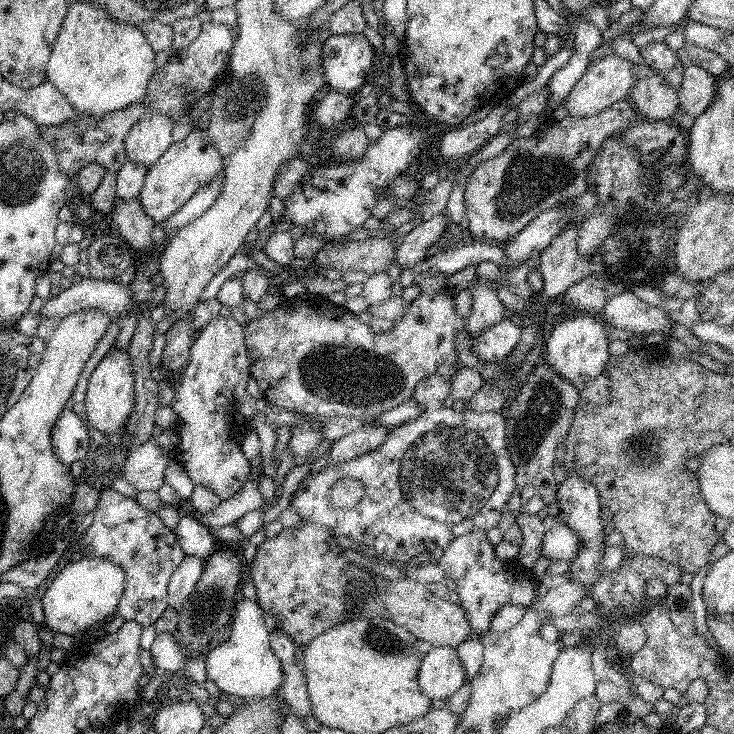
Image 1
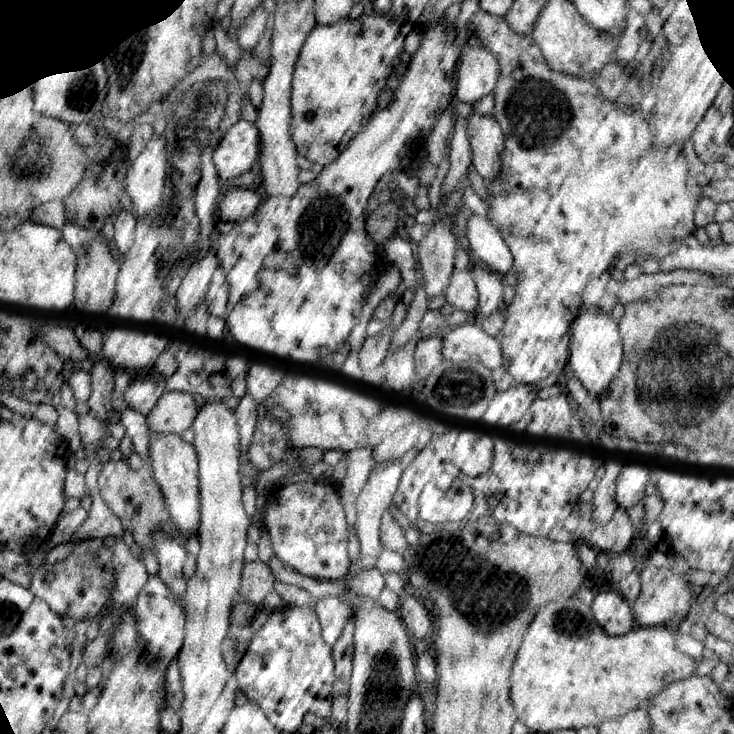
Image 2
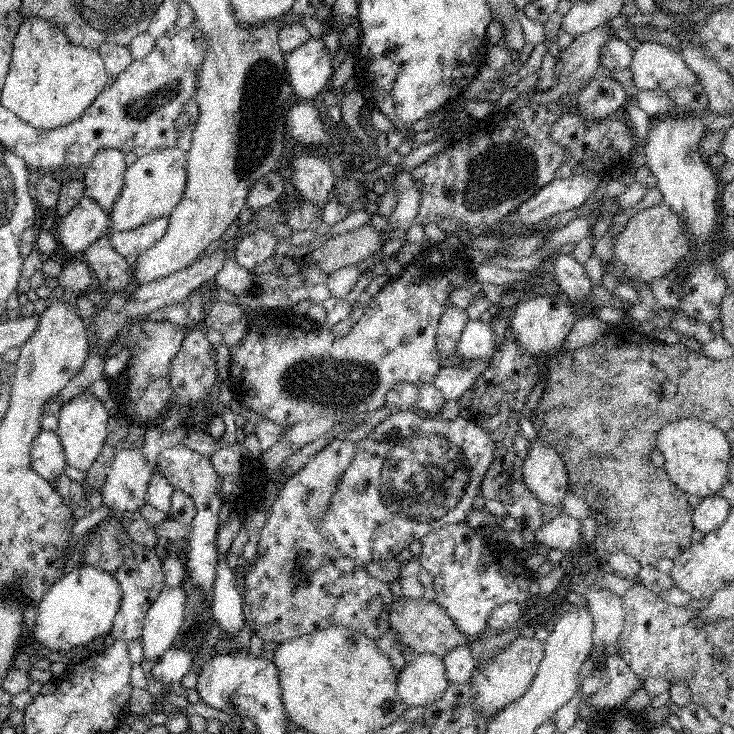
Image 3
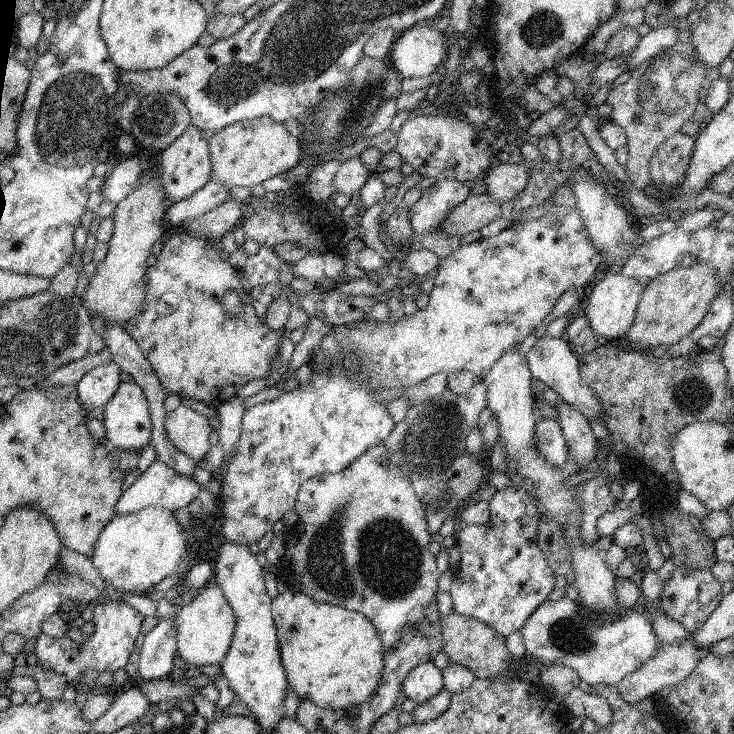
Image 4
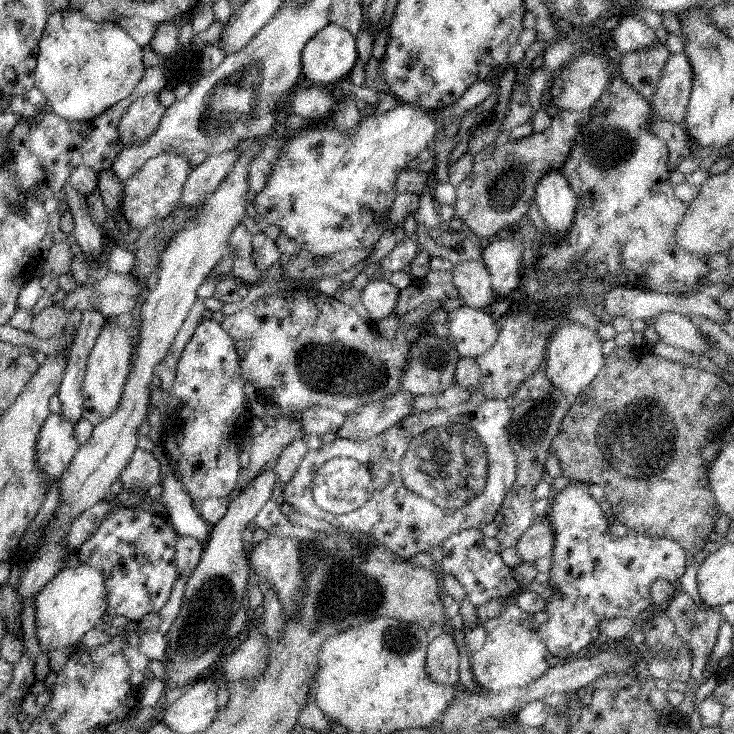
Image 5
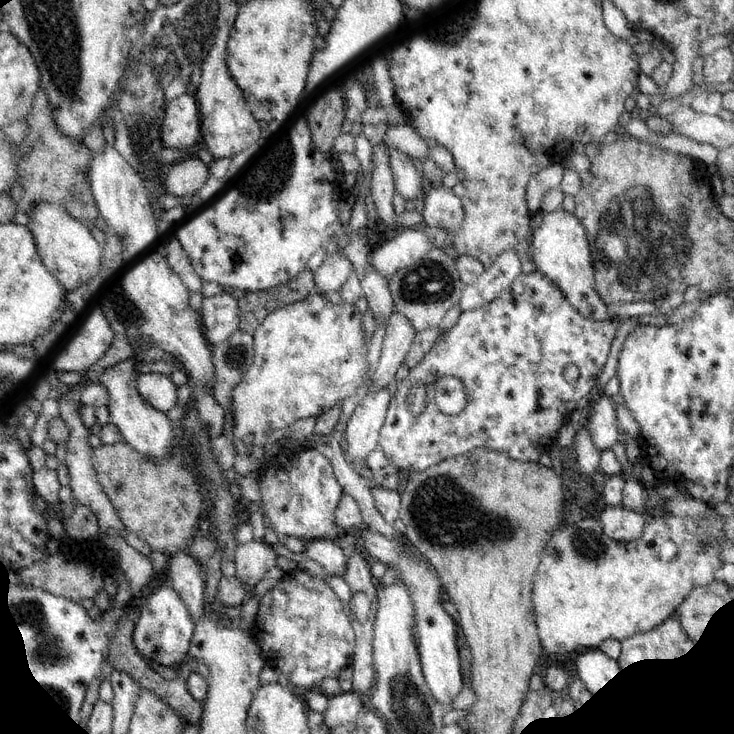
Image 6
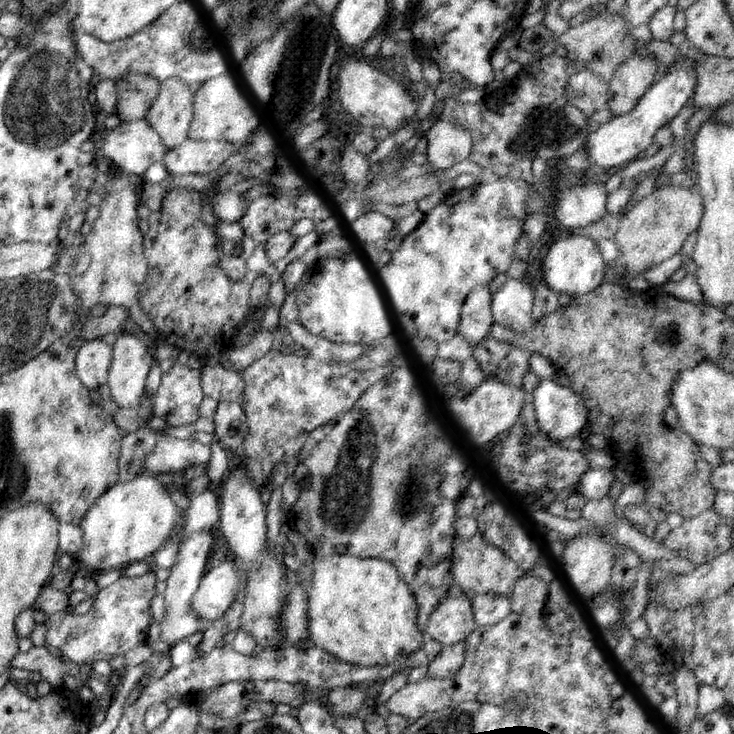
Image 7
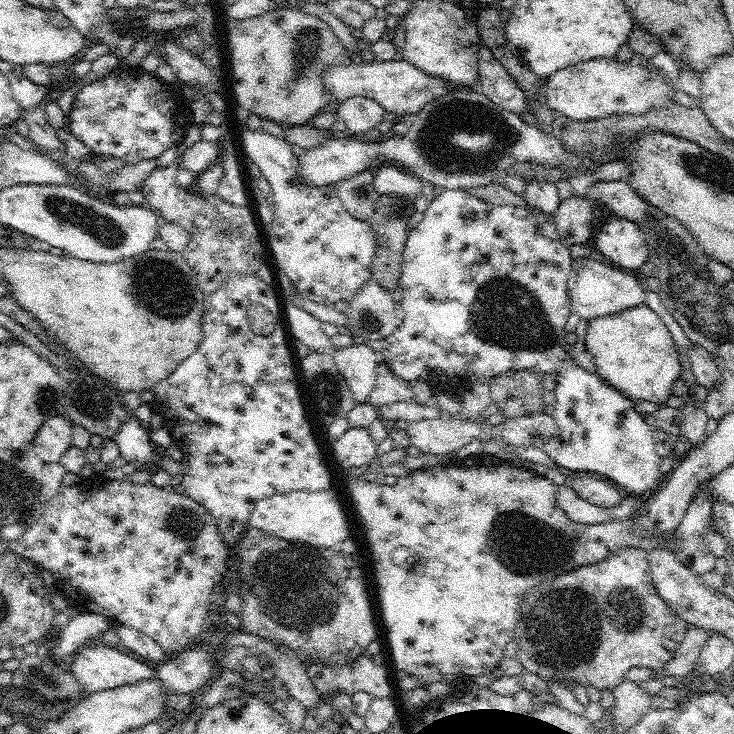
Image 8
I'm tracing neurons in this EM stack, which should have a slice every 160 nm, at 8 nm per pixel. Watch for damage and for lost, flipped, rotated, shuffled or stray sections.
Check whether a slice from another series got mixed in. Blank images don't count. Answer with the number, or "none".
none

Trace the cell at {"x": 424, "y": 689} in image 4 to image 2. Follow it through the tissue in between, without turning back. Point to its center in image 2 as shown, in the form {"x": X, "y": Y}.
{"x": 614, "y": 614}

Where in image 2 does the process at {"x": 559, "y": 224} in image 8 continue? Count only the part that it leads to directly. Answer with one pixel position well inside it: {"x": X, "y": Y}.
{"x": 237, "y": 205}

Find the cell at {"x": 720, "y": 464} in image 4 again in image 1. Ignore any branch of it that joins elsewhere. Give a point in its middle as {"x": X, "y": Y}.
{"x": 731, "y": 480}

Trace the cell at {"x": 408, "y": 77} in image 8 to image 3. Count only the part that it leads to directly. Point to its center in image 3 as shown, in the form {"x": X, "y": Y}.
{"x": 83, "y": 425}

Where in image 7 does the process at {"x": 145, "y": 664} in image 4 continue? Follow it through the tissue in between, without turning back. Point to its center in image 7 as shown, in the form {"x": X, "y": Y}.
{"x": 195, "y": 551}

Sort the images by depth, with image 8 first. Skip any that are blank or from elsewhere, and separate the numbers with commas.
8, 6, 2, 5, 1, 3, 7, 4

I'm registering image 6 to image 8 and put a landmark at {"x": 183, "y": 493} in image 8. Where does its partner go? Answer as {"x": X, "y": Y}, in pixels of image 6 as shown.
{"x": 608, "y": 383}

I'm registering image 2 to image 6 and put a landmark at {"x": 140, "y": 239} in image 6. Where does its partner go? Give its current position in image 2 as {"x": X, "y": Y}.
{"x": 170, "y": 264}

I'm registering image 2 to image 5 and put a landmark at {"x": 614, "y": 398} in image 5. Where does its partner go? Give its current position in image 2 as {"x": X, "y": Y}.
{"x": 644, "y": 344}

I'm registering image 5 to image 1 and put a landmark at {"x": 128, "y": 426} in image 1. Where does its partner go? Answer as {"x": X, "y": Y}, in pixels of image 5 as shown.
{"x": 122, "y": 423}

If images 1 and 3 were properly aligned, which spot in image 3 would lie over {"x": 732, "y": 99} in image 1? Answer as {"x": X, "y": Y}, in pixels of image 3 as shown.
{"x": 685, "y": 85}

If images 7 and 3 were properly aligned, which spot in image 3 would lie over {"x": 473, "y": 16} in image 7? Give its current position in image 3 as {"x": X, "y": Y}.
{"x": 429, "y": 66}

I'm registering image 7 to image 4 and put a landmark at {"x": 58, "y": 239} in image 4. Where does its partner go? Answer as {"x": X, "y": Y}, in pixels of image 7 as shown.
{"x": 47, "y": 210}

